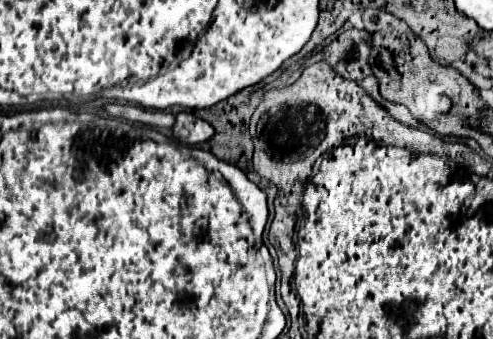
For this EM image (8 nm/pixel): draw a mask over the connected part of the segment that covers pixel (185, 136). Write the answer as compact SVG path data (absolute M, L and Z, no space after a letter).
M181 112L177 114L177 122L173 126L173 136L177 140L181 140L181 144L203 144L207 140L211 140L215 134L213 126L193 114Z

